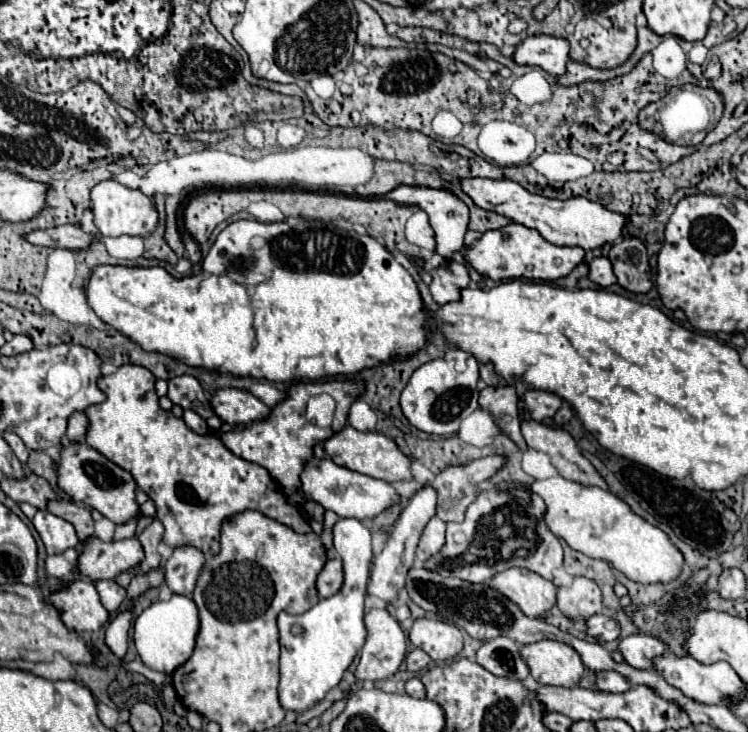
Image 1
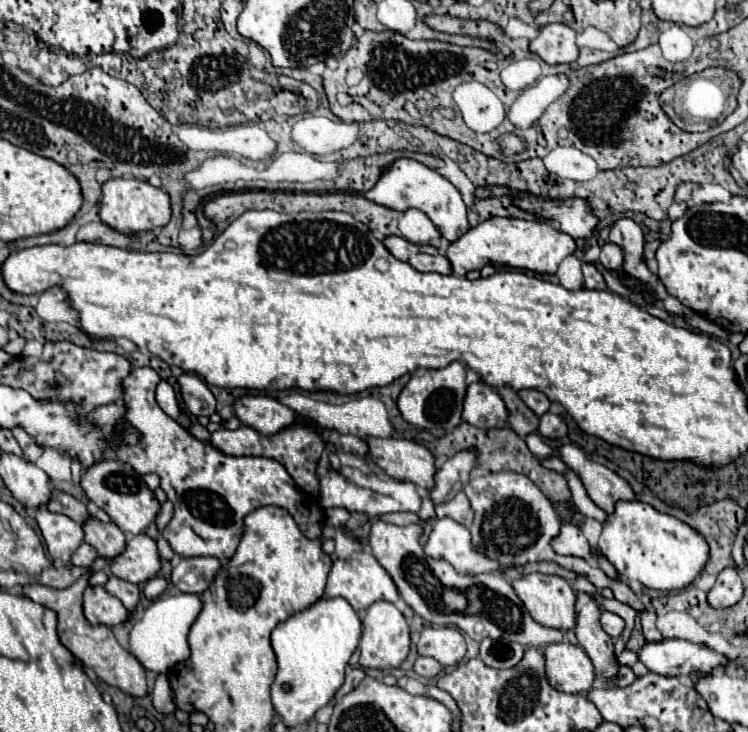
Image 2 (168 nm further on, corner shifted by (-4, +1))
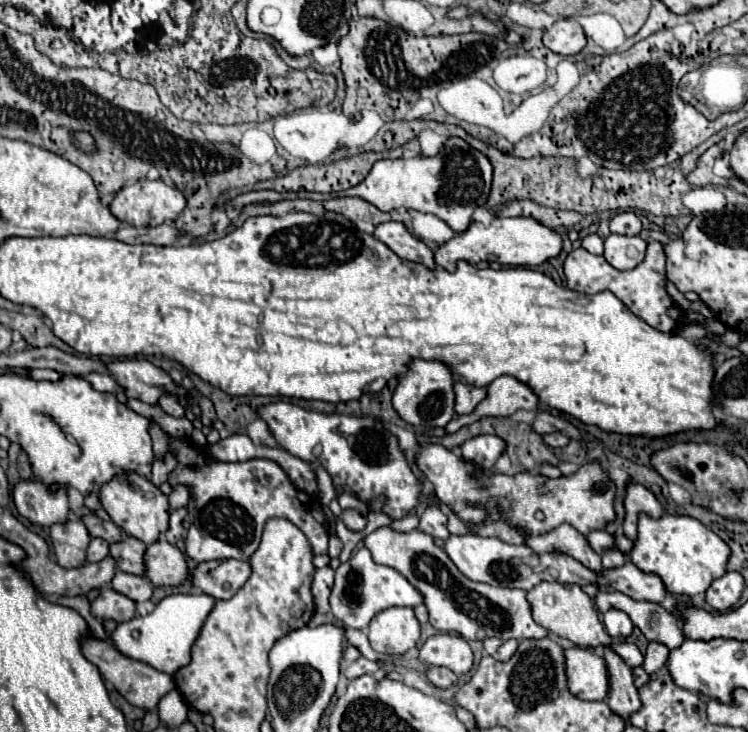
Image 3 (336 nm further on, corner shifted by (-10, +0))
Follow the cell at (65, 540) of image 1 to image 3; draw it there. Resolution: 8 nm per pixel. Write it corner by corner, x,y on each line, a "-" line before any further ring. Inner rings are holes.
81,519
51,525
51,543
61,567
73,569
85,563
85,551
91,537

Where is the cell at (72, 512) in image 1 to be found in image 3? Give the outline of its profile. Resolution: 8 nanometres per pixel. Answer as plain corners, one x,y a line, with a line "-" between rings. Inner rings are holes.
127,535
123,541
119,543
111,543
111,557
115,559
115,565
119,571
131,573
131,575
143,575
145,567
143,567
143,553
145,553
145,545

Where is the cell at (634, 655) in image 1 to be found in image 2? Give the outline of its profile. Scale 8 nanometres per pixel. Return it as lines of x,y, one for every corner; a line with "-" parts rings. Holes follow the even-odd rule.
661,640
647,642
639,660
655,674
661,676
687,676
691,672
711,674
715,668
729,668
731,660
703,644
693,644
689,640

